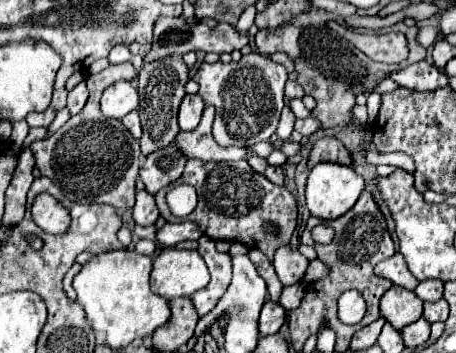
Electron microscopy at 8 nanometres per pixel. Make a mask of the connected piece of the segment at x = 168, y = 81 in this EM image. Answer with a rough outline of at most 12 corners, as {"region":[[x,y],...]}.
{"region":[[182,57],[144,63],[138,75],[142,153],[180,133],[190,69]]}

